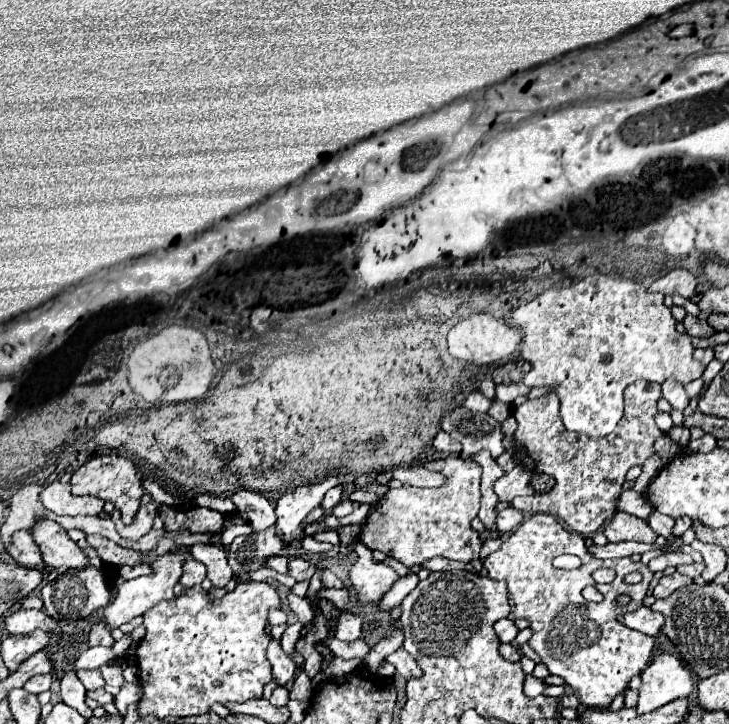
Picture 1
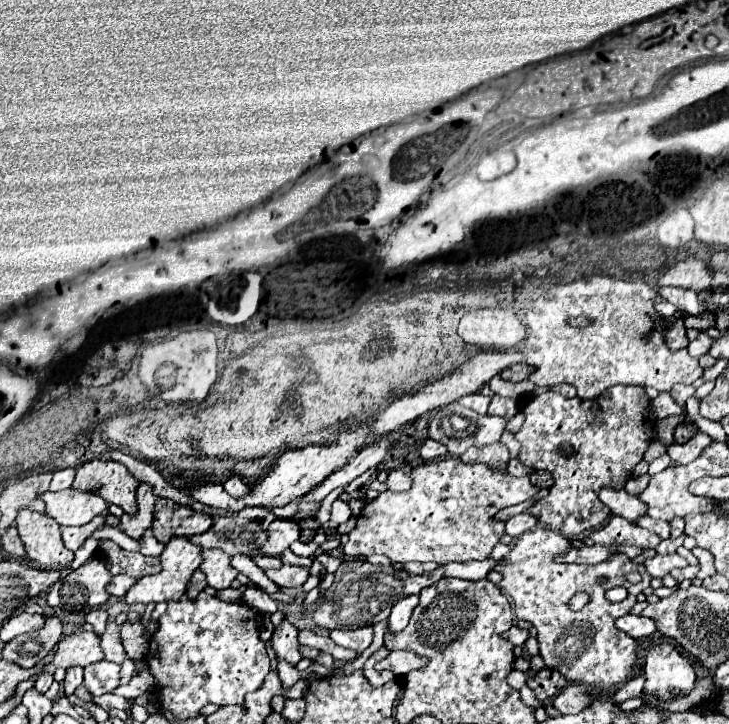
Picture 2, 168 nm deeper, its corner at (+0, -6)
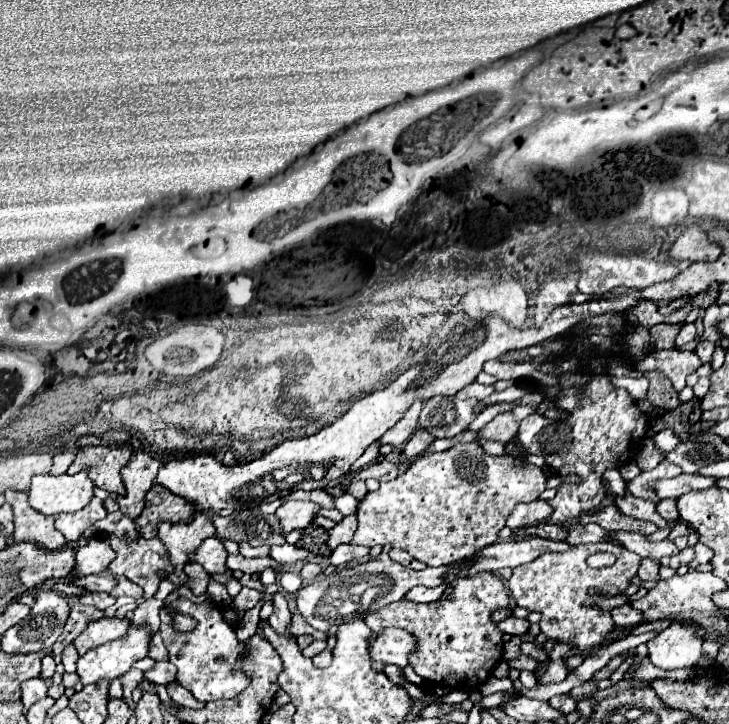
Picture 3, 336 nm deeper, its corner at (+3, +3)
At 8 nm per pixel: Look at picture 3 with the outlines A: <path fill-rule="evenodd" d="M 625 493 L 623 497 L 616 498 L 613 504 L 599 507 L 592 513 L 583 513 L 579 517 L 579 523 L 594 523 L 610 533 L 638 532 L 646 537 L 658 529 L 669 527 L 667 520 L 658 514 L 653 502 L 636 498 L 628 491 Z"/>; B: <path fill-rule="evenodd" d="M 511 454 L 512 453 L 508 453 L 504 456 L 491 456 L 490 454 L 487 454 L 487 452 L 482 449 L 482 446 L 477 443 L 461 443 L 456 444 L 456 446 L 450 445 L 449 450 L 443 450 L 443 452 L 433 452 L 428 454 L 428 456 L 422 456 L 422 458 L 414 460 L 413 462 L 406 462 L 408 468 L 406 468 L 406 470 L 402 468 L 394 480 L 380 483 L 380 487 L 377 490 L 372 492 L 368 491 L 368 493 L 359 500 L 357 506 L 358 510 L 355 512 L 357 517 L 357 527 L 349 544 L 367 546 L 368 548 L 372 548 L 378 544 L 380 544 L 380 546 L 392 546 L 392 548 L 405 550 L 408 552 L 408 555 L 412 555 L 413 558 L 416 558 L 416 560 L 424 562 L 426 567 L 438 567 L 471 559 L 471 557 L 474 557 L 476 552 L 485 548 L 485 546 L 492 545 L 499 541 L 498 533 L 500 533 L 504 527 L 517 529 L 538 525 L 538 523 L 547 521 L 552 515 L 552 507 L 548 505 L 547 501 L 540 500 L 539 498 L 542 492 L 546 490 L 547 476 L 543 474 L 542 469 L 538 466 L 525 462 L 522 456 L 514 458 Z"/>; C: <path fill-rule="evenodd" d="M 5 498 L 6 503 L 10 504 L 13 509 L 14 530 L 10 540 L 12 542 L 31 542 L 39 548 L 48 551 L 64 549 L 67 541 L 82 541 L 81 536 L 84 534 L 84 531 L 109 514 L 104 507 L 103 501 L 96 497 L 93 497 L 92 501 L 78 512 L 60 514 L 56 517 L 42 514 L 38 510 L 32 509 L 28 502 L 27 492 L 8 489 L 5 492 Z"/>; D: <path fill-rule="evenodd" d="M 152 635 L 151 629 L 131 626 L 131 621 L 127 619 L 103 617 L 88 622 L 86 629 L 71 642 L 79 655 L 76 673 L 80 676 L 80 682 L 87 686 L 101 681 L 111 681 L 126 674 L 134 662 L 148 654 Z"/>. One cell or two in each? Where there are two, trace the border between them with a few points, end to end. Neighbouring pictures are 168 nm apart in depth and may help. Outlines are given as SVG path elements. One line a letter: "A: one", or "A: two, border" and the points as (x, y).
A: two, border (615, 502), (615, 505), (626, 515), (651, 521), (658, 528)
B: two, border (538, 498), (521, 502), (507, 516), (505, 526)
C: two, border (55, 517), (54, 526), (66, 541)
D: two, border (131, 626), (121, 637), (99, 645), (79, 656)

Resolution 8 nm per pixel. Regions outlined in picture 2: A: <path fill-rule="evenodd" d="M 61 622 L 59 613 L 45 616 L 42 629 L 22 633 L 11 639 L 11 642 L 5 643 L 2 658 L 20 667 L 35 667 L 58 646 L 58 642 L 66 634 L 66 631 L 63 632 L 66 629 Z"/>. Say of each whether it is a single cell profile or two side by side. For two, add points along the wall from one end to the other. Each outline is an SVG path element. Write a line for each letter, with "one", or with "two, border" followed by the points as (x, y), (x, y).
A: one

